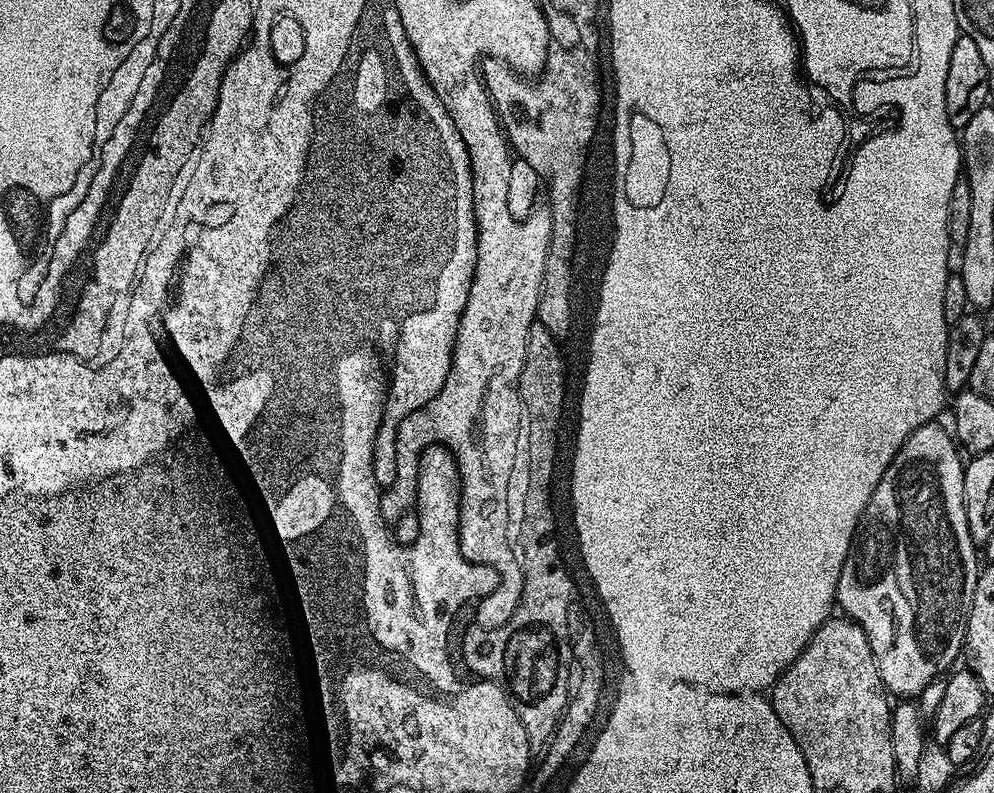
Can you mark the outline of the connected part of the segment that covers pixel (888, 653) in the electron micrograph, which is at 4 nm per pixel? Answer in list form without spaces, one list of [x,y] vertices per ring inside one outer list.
[[[940,422],[923,424],[918,426],[918,430],[914,430],[914,434],[910,434],[910,438],[906,438],[906,442],[902,442],[898,454],[894,454],[886,474],[882,474],[882,482],[878,482],[878,486],[866,506],[864,517],[861,518],[860,526],[856,529],[856,539],[852,542],[852,549],[848,551],[848,557],[842,566],[842,574],[838,578],[838,586],[836,587],[836,604],[839,611],[848,619],[855,620],[857,624],[862,626],[862,630],[870,642],[870,650],[874,654],[874,662],[878,666],[878,674],[882,678],[885,689],[893,697],[900,696],[896,698],[920,697],[922,690],[926,690],[926,686],[930,686],[930,682],[941,679],[953,667],[951,664],[956,659],[958,661],[961,659],[968,615],[974,598],[974,586],[978,575],[978,563],[976,564],[978,548],[970,538],[970,526],[966,526],[966,506],[964,505],[965,461],[960,460],[961,453],[958,451],[953,433],[947,427],[945,428],[940,425]]]

